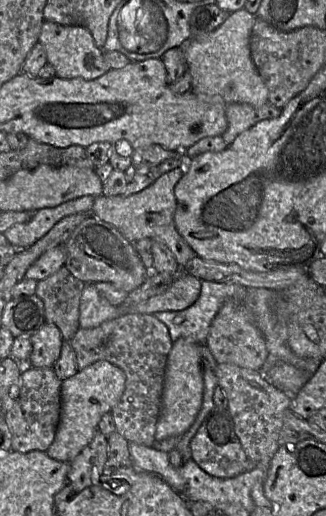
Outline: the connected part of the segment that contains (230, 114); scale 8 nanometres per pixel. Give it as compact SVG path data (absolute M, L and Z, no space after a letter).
M269 102L260 107L242 103L228 104L226 105L227 129L221 136L229 146L243 131L262 120L276 118L281 112L282 109Z

